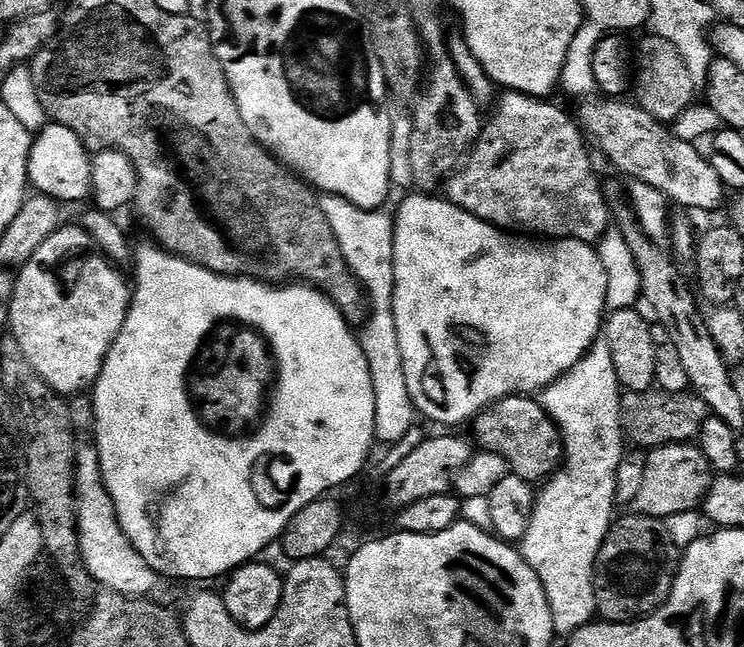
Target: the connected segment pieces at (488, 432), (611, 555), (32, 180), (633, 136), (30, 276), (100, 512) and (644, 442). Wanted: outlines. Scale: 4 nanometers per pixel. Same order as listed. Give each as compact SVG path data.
M531 395L507 396L494 402L478 413L475 420L471 421L471 428L471 439L475 447L506 458L509 473L522 478L527 484L539 485L561 467L564 459L564 442L560 430L546 414L539 399Z
M635 514L619 517L600 547L592 575L599 619L626 624L651 616L668 601L681 559L681 549L668 537L665 521Z
M48 122L35 133L28 158L28 182L39 195L48 196L61 205L71 200L88 200L92 195L92 156L84 143L66 126Z
M596 98L591 101L592 104L584 112L584 117L579 117L578 123L586 133L587 139L593 145L604 151L604 156L620 172L625 172L629 181L645 184L654 190L658 190L663 196L668 197L673 205L681 204L684 208L710 212L723 207L725 203L724 195L726 189L724 183L713 168L709 157L702 156L696 144L682 142L682 138L676 136L675 131L669 125L661 124L659 120L650 118L635 103L629 104L620 98Z
M67 223L60 226L19 269L9 312L11 339L22 346L22 354L26 354L37 374L65 398L87 393L95 385L108 352L126 322L128 305L132 302L129 281L127 284L120 273L123 271L99 255L92 256L92 252L94 245L84 227L76 225L75 228Z
M81 443L77 447L73 482L76 495L77 544L86 570L101 589L133 598L151 597L152 591L162 584L161 577L132 549L132 544L118 522L114 502L104 485L100 455L95 443Z
M625 391L620 398L620 424L624 428L624 435L631 443L633 440L634 443L641 444L644 450L695 441L700 435L702 422L709 415L710 411L703 398L688 392Z

